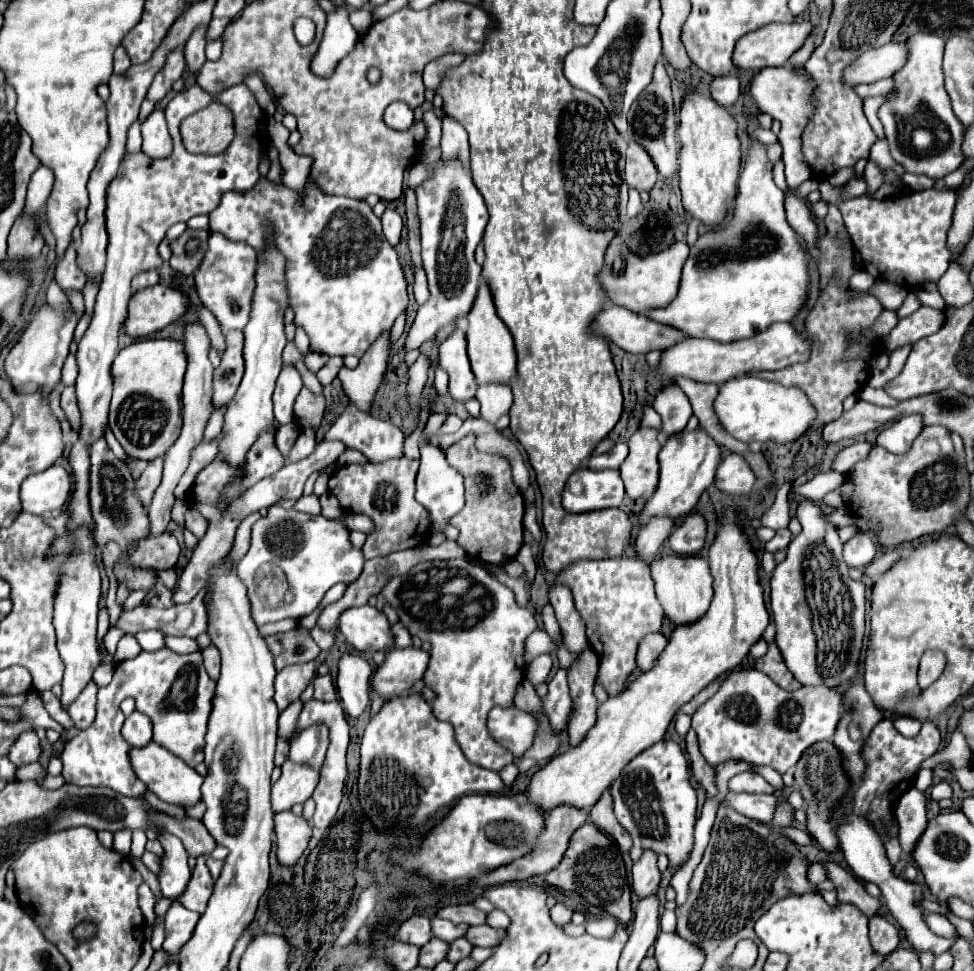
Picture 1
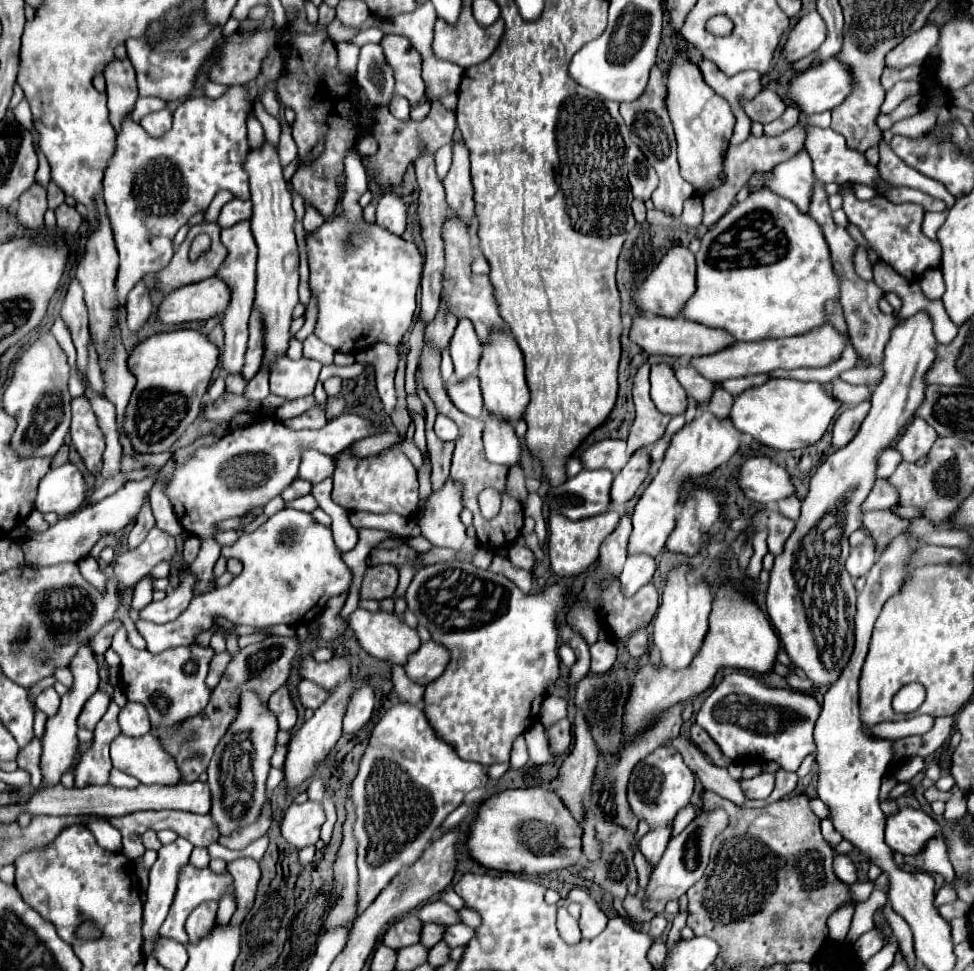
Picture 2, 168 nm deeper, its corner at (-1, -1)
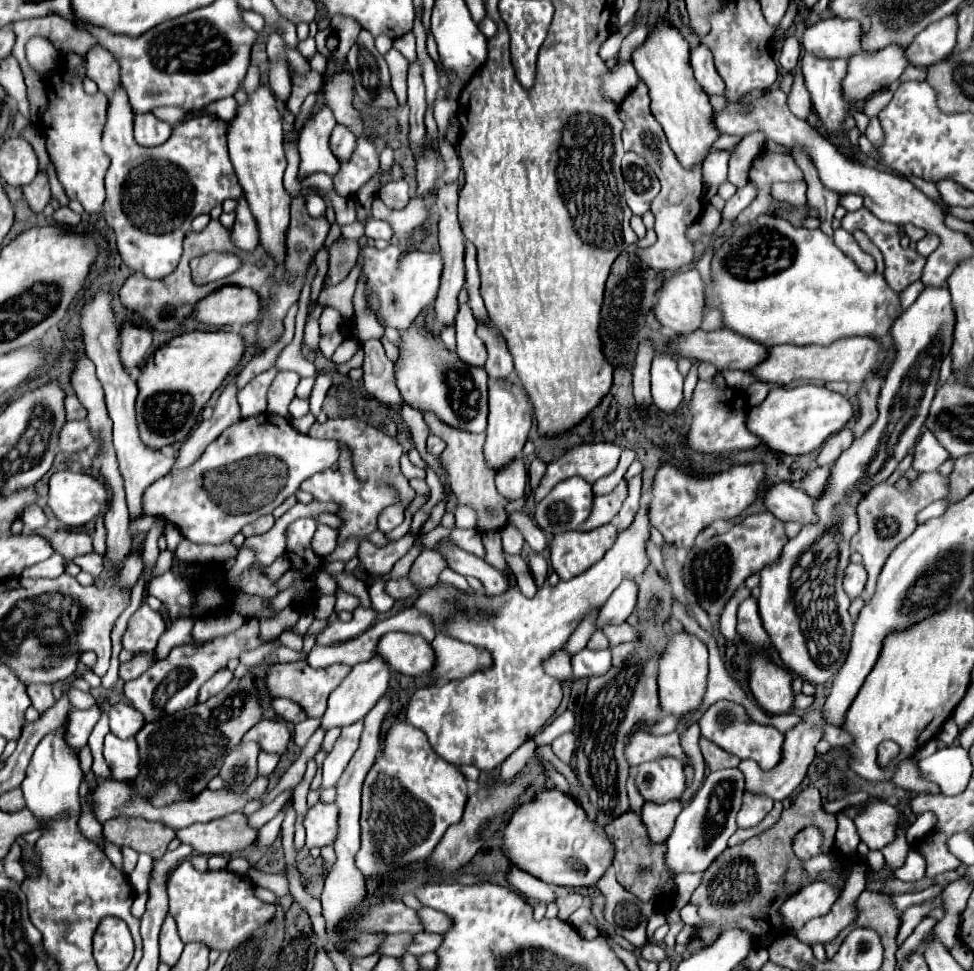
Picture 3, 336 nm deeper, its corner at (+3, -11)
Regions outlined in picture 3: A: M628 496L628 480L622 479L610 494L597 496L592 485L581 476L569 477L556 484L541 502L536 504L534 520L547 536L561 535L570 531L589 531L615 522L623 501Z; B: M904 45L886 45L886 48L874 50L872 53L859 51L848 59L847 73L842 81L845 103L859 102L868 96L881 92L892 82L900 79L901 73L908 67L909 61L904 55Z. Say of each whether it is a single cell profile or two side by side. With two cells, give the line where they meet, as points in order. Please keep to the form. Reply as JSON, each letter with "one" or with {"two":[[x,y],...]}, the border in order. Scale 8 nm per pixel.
{"A":{"two":[[595,494],[592,510],[579,529]]},"B":"one"}

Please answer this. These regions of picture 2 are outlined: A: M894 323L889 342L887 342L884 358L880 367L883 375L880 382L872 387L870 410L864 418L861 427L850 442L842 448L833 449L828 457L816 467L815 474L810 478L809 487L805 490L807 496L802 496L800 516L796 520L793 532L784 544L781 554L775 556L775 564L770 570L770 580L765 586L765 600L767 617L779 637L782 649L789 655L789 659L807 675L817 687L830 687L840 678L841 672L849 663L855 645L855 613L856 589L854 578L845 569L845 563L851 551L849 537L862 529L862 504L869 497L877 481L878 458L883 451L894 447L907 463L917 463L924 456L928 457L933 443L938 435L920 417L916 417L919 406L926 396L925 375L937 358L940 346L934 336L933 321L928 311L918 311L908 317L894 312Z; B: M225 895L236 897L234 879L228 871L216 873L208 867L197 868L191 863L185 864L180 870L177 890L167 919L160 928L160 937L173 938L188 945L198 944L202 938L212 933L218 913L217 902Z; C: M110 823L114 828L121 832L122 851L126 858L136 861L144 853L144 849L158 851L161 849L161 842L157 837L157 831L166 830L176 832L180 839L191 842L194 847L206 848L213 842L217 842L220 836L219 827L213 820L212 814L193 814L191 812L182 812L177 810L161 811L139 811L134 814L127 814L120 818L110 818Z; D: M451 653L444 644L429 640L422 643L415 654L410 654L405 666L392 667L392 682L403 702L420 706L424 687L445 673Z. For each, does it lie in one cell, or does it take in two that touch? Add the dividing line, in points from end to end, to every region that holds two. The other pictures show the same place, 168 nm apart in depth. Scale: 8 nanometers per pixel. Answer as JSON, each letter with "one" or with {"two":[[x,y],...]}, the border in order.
{"A":{"two":[[915,416],[901,431],[895,440],[894,446]]},"B":{"two":[[216,902],[214,900],[204,902],[187,918],[184,926],[187,943]]},"C":{"two":[[156,831],[148,829],[141,836],[141,843],[144,848]]},"D":{"two":[[404,666],[406,675],[424,686]]}}

